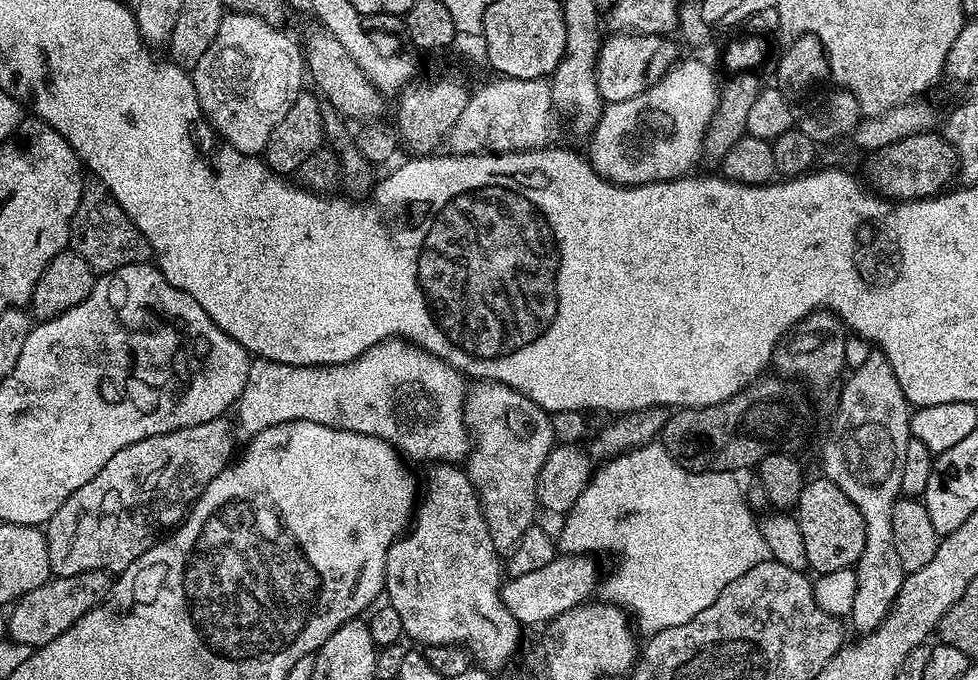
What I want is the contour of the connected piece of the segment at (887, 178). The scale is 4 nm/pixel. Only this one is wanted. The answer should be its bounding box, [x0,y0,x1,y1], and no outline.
[863,130,958,202]

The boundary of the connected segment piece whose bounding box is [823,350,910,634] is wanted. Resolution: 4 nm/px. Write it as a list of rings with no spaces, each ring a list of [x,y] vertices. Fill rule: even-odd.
[[[873,351],[851,375],[848,381],[843,381],[840,403],[836,405],[831,417],[832,429],[824,444],[823,475],[832,480],[834,486],[838,486],[838,490],[842,490],[842,494],[854,502],[854,506],[858,506],[858,514],[862,514],[862,522],[866,526],[866,546],[862,546],[862,554],[854,566],[856,589],[850,617],[850,623],[857,628],[857,633],[863,634],[872,632],[886,619],[906,575],[902,562],[898,562],[898,550],[894,550],[894,529],[890,526],[890,514],[894,510],[894,502],[901,495],[902,462],[906,459],[906,446],[910,439],[910,405],[883,352]]]

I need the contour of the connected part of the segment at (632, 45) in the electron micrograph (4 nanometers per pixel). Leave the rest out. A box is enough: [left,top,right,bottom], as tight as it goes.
[596,32,678,103]

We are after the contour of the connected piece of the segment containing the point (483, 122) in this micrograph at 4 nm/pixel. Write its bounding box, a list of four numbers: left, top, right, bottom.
[446,78,554,156]

